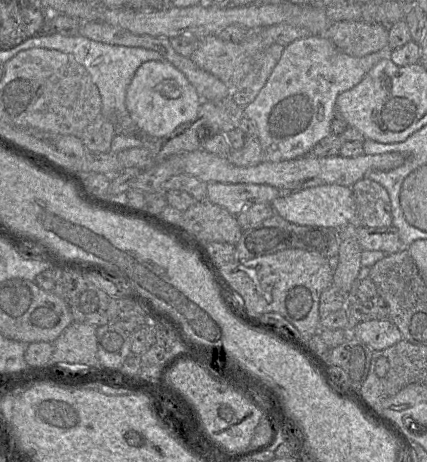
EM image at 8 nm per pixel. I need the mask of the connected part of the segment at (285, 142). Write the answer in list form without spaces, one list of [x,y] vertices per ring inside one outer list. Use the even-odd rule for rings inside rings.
[[[308,36],[287,44],[264,87],[254,100],[243,108],[243,115],[257,127],[263,160],[280,162],[310,154],[319,141],[332,134],[331,119],[336,111],[338,95],[356,86],[384,56],[385,52],[364,57],[349,56],[338,50],[326,36]]]

